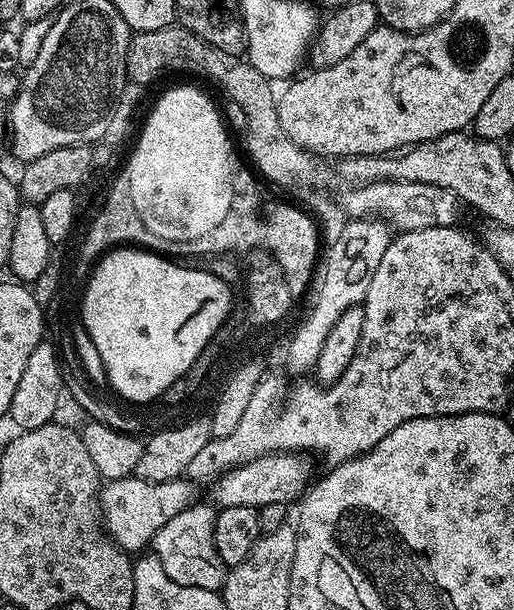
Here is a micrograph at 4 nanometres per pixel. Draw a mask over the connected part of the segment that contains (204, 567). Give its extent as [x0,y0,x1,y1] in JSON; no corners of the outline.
[150,504,228,591]

